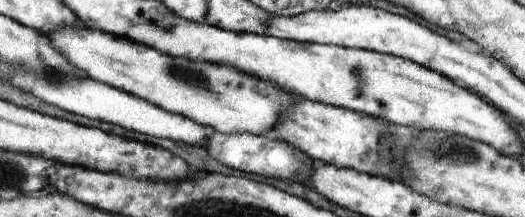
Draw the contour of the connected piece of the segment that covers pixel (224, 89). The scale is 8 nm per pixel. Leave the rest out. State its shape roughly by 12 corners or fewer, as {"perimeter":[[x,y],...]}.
{"perimeter":[[62,26],[88,77],[220,134],[270,135],[299,99],[232,66]]}

